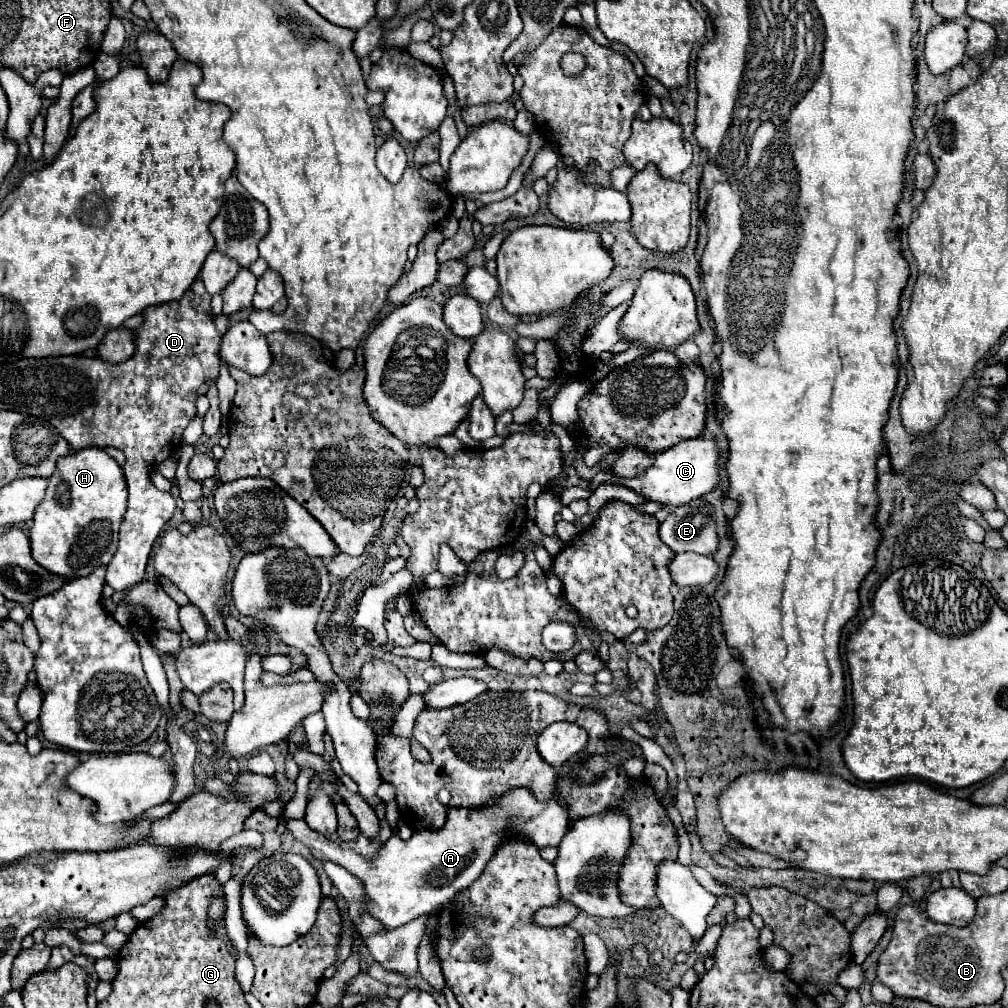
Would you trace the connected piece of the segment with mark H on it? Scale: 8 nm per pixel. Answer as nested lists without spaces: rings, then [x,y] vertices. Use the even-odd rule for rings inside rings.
[[[82,448],[64,458],[58,458],[54,474],[48,478],[44,500],[36,506],[34,526],[30,530],[30,546],[34,560],[62,578],[80,578],[90,574],[96,566],[108,564],[118,546],[118,528],[124,520],[128,500],[128,486],[124,482],[122,466],[102,448]]]

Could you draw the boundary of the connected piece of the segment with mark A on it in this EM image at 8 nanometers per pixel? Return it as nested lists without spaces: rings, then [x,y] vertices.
[[[558,776],[554,782],[554,794],[546,802],[540,802],[526,788],[516,788],[494,798],[490,804],[480,806],[480,810],[450,808],[446,824],[440,830],[414,830],[410,840],[400,840],[400,836],[392,834],[392,838],[388,838],[372,858],[364,858],[354,850],[344,850],[340,844],[310,830],[304,820],[286,820],[282,800],[264,802],[260,808],[268,816],[282,820],[286,830],[300,840],[314,858],[332,860],[358,876],[366,886],[370,914],[392,930],[418,916],[440,912],[482,876],[486,864],[504,842],[522,838],[532,842],[536,848],[558,846],[570,824],[568,810],[558,798],[560,780],[562,778]]]

